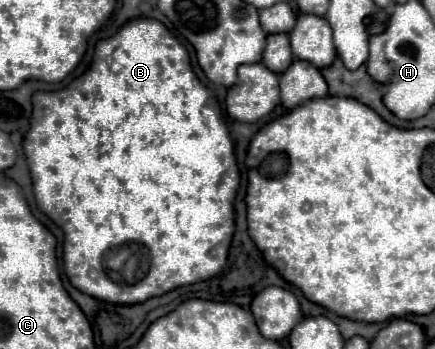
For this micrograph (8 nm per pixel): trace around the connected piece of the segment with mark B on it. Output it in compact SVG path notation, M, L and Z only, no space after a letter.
M132 19L114 37L104 39L96 45L94 63L82 77L74 79L66 89L56 93L38 91L32 97L32 121L30 131L24 137L24 153L30 165L34 195L38 209L48 215L64 231L64 269L70 283L86 295L100 301L110 301L116 305L134 305L150 297L164 295L176 287L204 281L218 275L228 257L228 247L234 233L234 195L240 183L240 173L236 167L234 145L228 127L222 119L222 109L218 99L210 89L206 89L196 73L184 45L154 19Z

